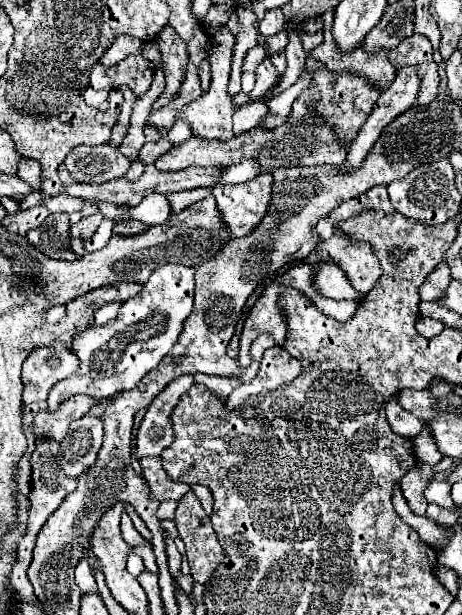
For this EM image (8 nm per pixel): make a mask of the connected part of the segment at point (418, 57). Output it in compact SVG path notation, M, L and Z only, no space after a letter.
M413 34L405 38L395 50L389 52L389 60L397 64L397 68L405 64L413 64L417 68L423 82L415 106L425 108L437 96L437 86L439 86L439 74L433 62L433 48L429 40L425 40L425 36L421 34Z

